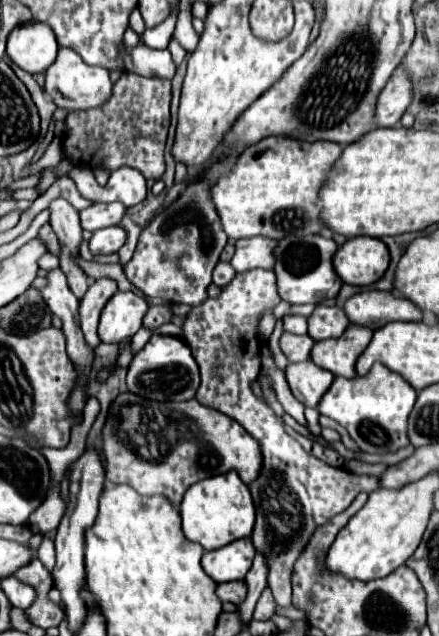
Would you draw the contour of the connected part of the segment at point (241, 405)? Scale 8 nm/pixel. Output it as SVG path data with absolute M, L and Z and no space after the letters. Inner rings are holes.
M251 269L245 273L237 273L237 277L221 289L221 295L217 299L207 299L203 305L193 307L183 323L183 337L187 345L193 351L195 361L201 369L201 385L197 389L195 399L211 409L217 409L225 413L227 417L235 419L239 425L243 425L259 443L263 451L263 469L259 477L249 485L255 509L257 509L257 521L253 529L253 545L259 553L267 557L269 563L269 589L273 591L273 597L279 607L291 607L291 569L297 561L299 553L307 545L311 533L329 521L329 517L345 511L351 501L359 495L359 491L371 491L369 487L379 487L379 477L373 475L353 475L345 469L331 467L311 453L307 453L293 437L289 437L281 425L281 419L263 403L259 401L251 391L251 381L259 377L259 339L257 339L257 321L263 309L275 307L281 299L277 297L277 285L275 285L275 273L263 271L263 269Z

